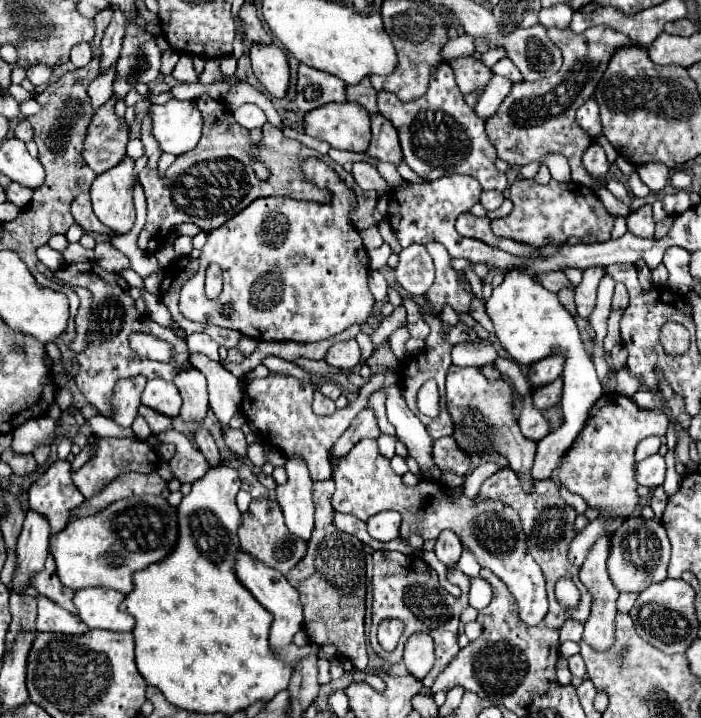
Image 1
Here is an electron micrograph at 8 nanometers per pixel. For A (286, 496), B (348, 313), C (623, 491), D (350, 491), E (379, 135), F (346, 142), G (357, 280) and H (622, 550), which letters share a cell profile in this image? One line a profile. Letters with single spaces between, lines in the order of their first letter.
A
B G
C
D
E
F
H

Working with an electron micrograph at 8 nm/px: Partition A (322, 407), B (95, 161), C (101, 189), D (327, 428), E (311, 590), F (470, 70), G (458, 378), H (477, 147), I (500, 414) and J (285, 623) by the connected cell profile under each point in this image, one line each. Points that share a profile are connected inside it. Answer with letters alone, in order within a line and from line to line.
A
B
C
D
E
F
G I
H
J

